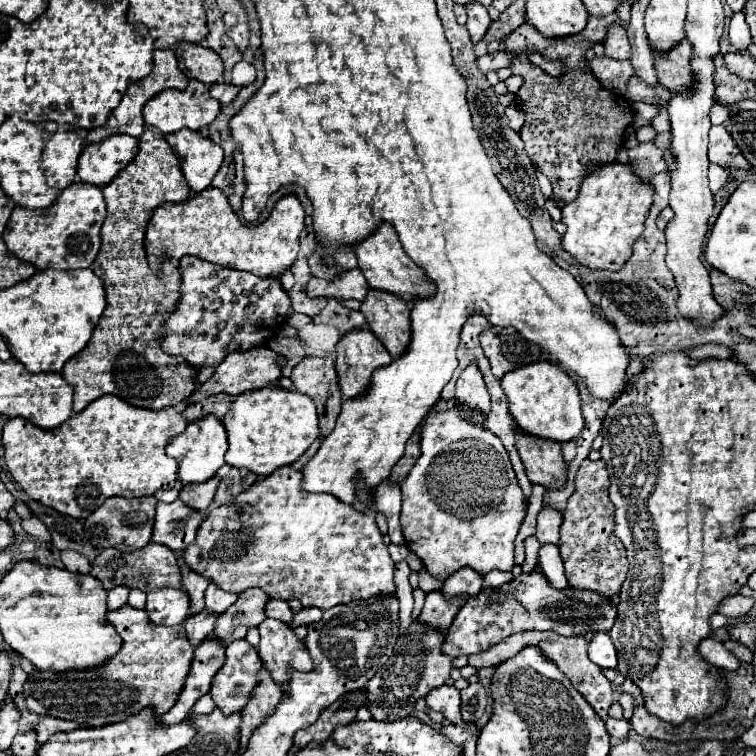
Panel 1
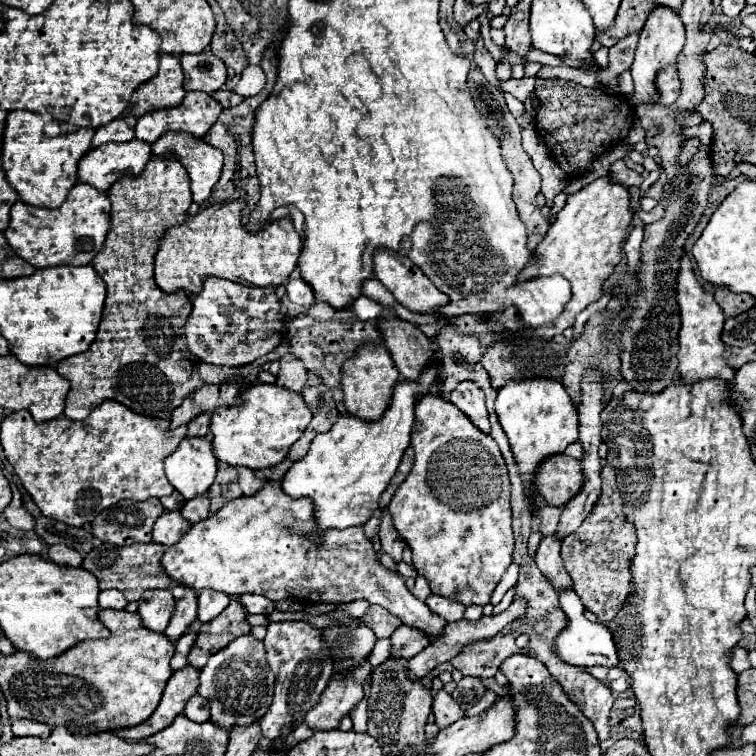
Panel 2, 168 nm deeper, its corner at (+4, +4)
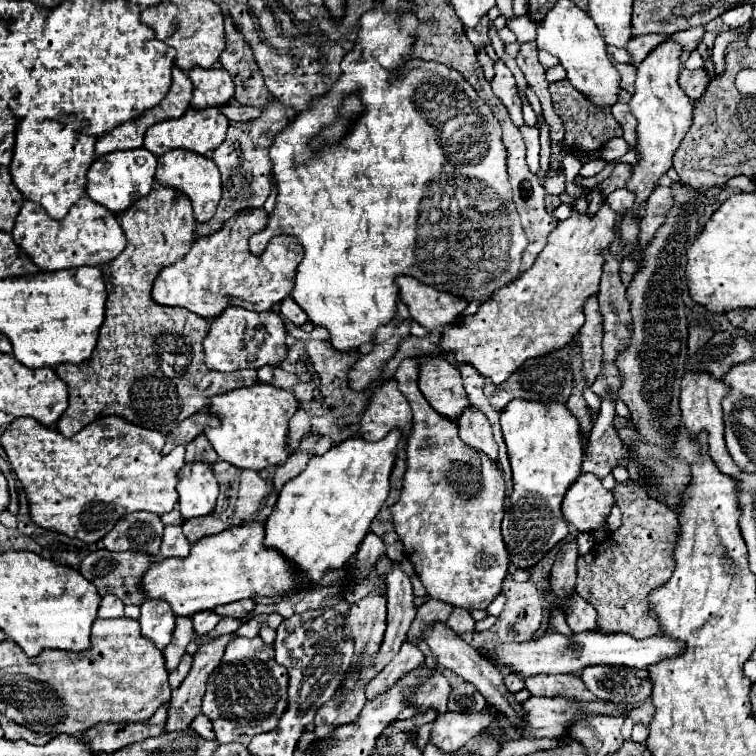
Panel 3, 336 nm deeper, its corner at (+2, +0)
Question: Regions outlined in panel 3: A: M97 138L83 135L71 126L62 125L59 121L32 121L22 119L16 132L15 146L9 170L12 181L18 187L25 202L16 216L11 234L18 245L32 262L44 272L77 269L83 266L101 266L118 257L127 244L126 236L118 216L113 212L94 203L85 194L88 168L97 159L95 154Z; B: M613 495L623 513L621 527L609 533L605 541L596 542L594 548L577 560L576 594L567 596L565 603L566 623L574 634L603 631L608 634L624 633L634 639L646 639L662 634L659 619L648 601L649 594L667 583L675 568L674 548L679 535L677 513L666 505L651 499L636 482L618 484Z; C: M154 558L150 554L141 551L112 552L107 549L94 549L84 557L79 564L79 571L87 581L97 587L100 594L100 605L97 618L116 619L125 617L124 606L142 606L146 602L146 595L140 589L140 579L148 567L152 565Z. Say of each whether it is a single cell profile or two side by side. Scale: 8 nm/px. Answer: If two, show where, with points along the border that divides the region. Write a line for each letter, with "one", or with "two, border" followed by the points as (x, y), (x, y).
A: two, border (84, 193), (68, 212), (58, 219), (48, 214), (37, 202), (25, 200)
B: two, border (576, 594), (579, 594), (596, 611), (596, 622), (599, 630)
C: two, border (101, 598), (111, 593), (117, 596), (124, 605)

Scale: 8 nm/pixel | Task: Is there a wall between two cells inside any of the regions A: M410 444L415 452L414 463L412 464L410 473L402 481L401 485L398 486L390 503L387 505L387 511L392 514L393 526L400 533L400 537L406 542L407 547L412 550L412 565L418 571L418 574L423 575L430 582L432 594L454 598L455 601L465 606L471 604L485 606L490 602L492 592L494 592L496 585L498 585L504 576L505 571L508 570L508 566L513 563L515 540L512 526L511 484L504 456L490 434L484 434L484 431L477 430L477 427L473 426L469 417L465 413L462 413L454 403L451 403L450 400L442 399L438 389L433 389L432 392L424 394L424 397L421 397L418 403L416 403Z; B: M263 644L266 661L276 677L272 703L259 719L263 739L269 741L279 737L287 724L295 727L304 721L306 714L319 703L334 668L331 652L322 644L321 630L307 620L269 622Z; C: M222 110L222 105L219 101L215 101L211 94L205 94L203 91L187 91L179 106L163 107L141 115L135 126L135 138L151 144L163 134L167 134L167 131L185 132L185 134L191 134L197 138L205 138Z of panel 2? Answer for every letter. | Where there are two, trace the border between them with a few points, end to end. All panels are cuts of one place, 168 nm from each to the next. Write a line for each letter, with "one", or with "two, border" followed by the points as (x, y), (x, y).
A: one
B: one
C: one

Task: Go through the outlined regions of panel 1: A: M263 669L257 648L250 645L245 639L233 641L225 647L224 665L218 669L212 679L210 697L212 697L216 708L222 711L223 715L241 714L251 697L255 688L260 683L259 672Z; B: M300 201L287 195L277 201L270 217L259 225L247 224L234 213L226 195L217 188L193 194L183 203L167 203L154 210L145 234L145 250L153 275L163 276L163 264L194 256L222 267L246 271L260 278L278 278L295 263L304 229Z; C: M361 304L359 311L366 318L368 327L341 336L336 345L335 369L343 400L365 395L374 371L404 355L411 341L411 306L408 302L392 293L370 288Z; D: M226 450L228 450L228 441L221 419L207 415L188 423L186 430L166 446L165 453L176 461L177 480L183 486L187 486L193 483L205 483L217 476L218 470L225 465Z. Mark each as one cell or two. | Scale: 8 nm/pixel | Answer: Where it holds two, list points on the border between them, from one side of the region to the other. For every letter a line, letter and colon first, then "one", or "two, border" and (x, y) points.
A: one
B: one
C: two, border (368, 327), (381, 342), (393, 357)
D: one

